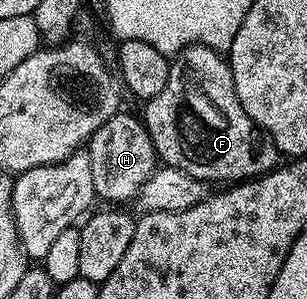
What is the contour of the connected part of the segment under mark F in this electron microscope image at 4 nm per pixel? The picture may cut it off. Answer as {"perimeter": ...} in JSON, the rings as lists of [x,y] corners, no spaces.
{"perimeter":[[[190,44],[188,48],[175,53],[171,60],[169,82],[165,82],[161,94],[146,101],[142,108],[141,119],[155,147],[156,157],[166,167],[185,170],[185,174],[193,174],[193,178],[201,178],[212,185],[254,180],[256,176],[272,171],[280,163],[281,154],[273,138],[269,138],[269,134],[262,132],[253,118],[245,114],[237,98],[230,63],[204,44]]]}

